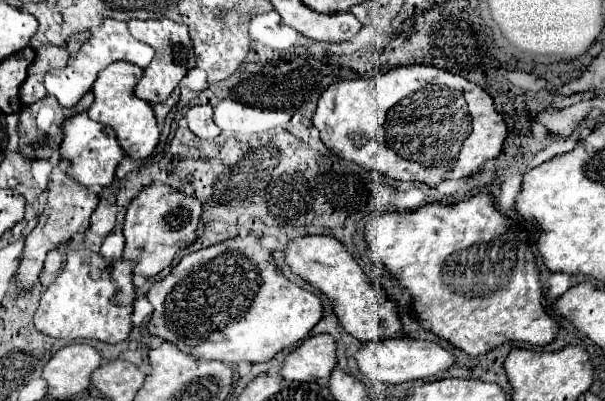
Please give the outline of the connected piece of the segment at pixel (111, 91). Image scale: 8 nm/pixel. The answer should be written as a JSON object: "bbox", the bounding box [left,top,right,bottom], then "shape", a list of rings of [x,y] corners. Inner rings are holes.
{"bbox":[88,61,160,159],"shape":[[[116,61],[116,63],[108,65],[98,75],[98,79],[92,87],[92,93],[96,99],[94,99],[92,107],[88,109],[90,119],[94,119],[102,125],[108,125],[116,131],[122,151],[132,159],[150,157],[152,151],[156,149],[158,137],[160,137],[160,129],[156,125],[156,117],[154,117],[152,107],[134,95],[134,87],[142,79],[142,75],[144,75],[144,71],[138,65],[132,65],[128,61]]]}

